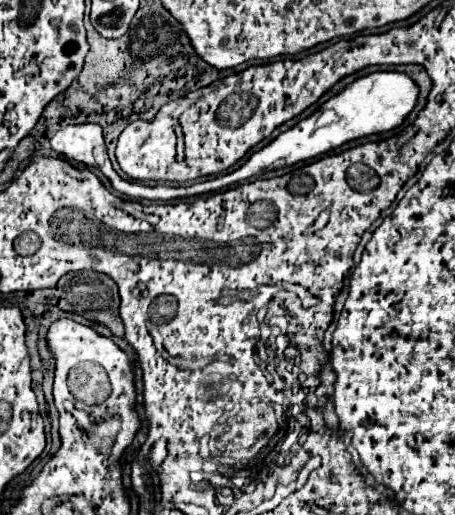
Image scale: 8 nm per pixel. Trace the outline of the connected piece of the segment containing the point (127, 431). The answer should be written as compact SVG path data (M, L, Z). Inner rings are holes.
M59 318L55 320L49 330L47 330L47 348L49 348L49 354L53 356L55 360L55 384L53 388L57 390L67 390L65 386L65 378L69 374L69 368L73 364L79 364L81 360L91 360L91 362L97 362L101 364L107 374L109 380L111 380L111 394L101 405L87 406L75 398L72 398L74 405L78 409L85 410L93 420L99 420L100 411L111 410L113 414L119 414L121 416L121 430L117 432L115 436L115 444L111 448L111 454L117 454L117 458L123 454L123 450L131 444L135 432L139 430L139 418L137 414L133 412L133 404L135 404L135 388L133 388L133 370L131 370L131 362L127 358L127 354L111 340L111 338L105 338L101 334L97 334L91 326L85 326L85 324L79 324L75 320L69 320L69 318Z

